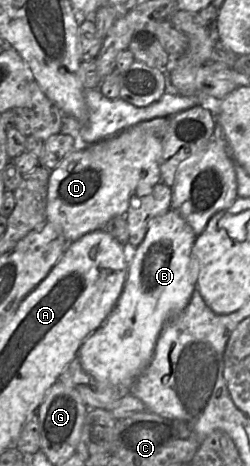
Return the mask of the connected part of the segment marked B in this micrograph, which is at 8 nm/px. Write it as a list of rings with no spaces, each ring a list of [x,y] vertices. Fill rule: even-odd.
[[[173,209],[152,220],[144,240],[135,248],[122,293],[114,309],[78,351],[82,367],[96,380],[128,393],[132,384],[148,366],[163,328],[188,306],[197,288],[199,263],[193,254],[196,239],[191,226]]]

